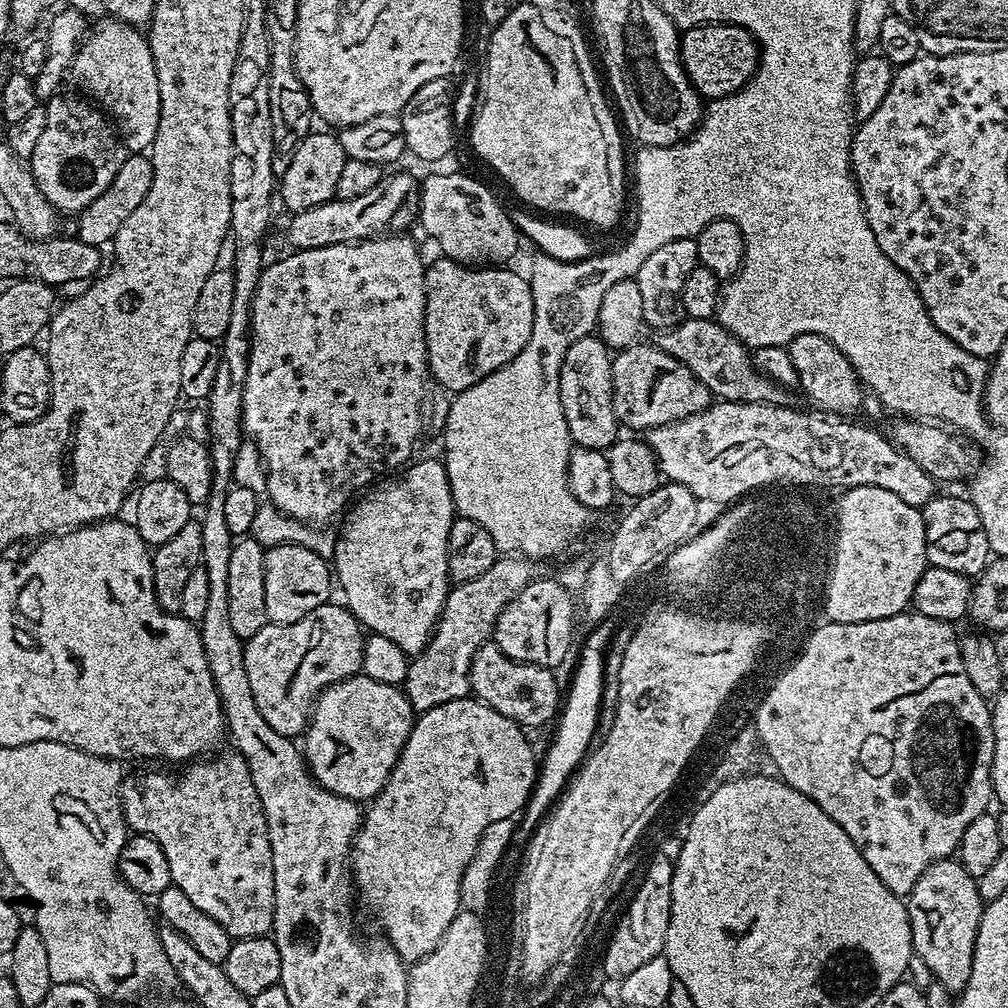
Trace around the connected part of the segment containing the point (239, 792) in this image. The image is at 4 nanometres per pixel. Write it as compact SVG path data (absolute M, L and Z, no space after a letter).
M227 751L216 754L221 756L197 759L181 767L184 769L180 773L136 772L133 776L125 775L119 787L120 805L124 822L135 835L154 838L154 842L162 846L174 887L182 890L182 894L186 894L202 914L210 914L210 918L226 929L229 936L245 940L271 933L274 858L270 850L270 834L266 830L266 814L262 810L258 790L254 790L250 770L239 752Z

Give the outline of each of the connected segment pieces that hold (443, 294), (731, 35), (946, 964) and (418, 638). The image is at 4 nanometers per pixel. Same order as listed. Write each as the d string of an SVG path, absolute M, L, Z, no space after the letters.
M439 258L424 270L426 286L426 346L428 347L428 371L448 391L455 394L482 382L494 370L506 366L526 346L530 330L534 326L534 298L532 284L523 280L508 266L465 266L459 260Z
M699 24L681 35L680 62L684 65L688 81L701 97L714 101L731 96L756 73L756 65L760 62L760 45L742 26Z
M952 858L929 866L906 897L908 921L912 927L912 951L930 966L933 981L946 986L946 990L953 994L963 992L966 982L970 982L974 942L978 938L978 922L984 906L985 901L978 894L976 877Z
M443 459L418 460L409 463L399 474L371 485L347 509L344 525L338 529L334 555L334 576L339 591L340 588L344 591L348 611L355 614L369 633L390 638L409 658L417 656L427 646L433 628L440 621L450 591L450 526L458 519Z

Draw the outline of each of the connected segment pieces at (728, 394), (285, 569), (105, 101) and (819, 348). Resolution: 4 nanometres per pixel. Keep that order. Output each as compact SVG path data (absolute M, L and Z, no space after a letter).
M681 319L672 328L665 328L655 337L657 348L678 358L702 386L706 386L713 397L720 400L740 400L743 404L783 404L789 403L789 393L765 376L756 366L753 353L743 342L715 319Z
M296 544L276 545L264 553L266 562L266 614L273 624L293 624L298 618L306 618L310 610L329 603L328 596L334 592L334 576L330 571L329 561L323 560L314 550Z
M104 18L95 28L96 25L81 40L76 57L72 60L71 75L76 75L77 82L89 92L87 95L113 121L120 120L118 136L123 147L129 153L147 153L158 134L160 117L158 74L148 37L133 25L111 18Z
M798 334L786 347L790 354L790 359L794 361L794 370L798 370L799 391L801 393L805 392L817 404L813 405L821 413L835 414L840 418L848 418L853 415L851 412L856 414L861 411L862 385L860 377L852 369L852 363L844 357L842 350L838 350L838 346L834 346L830 341L818 334Z

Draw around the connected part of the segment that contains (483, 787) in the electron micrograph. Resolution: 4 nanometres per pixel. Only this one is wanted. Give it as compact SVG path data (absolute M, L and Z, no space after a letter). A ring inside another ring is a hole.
M465 698L454 702L442 702L442 706L434 706L429 712L421 712L415 717L412 732L408 735L406 746L386 782L384 790L377 794L375 800L367 805L362 816L360 829L356 832L356 839L352 842L350 857L350 876L354 881L354 888L360 891L364 904L370 911L376 912L380 924L384 927L383 935L400 959L405 962L415 962L430 955L434 946L446 934L446 926L454 922L460 911L460 883L464 877L464 870L470 866L474 854L478 850L481 834L490 826L490 822L498 822L501 818L513 818L527 804L532 789L538 779L538 756L532 753L532 744L528 741L529 733L515 724L510 718L498 714L489 704L484 704L475 698Z

